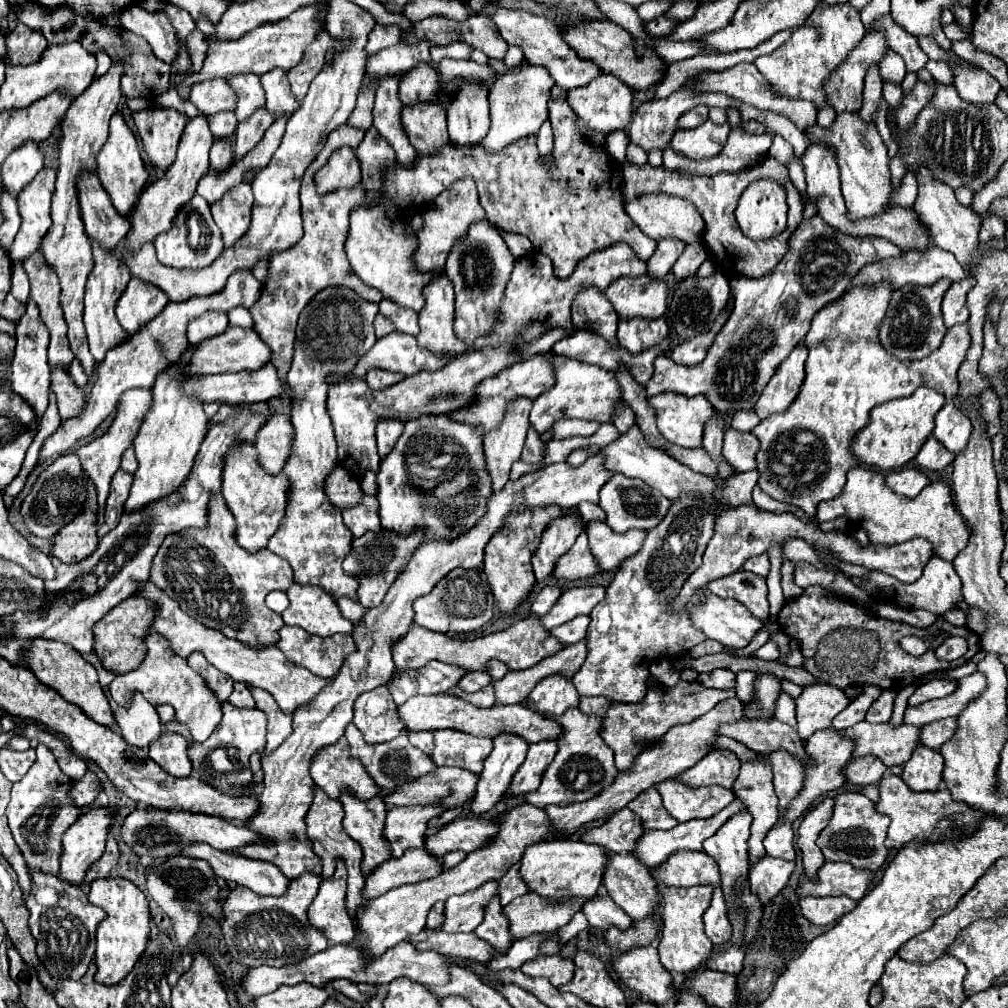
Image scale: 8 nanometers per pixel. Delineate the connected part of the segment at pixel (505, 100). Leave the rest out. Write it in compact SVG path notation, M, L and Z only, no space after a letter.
M525 66L525 68L515 68L513 72L505 72L489 88L491 128L487 136L481 140L481 144L487 150L497 152L523 136L537 134L541 124L547 120L547 100L549 100L549 90L553 88L553 84L555 80L551 78L545 66Z

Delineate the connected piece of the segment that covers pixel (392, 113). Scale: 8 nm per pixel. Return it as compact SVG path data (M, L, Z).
M375 76L371 80L377 82L373 126L393 146L397 160L403 166L411 166L417 152L409 144L409 140L407 140L407 136L401 128L401 104L399 104L399 96L397 96L399 78L395 78L395 76Z

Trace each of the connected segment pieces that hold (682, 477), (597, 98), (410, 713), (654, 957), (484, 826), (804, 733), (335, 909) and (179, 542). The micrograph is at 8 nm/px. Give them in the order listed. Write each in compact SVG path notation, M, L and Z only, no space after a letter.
M631 426L631 430L627 434L621 434L615 442L607 444L601 448L603 454L603 466L611 472L623 472L629 478L641 478L647 486L651 486L653 490L661 492L665 498L669 498L671 502L679 498L681 492L693 492L693 494L711 494L711 490L715 490L717 486L717 478L713 476L705 476L705 474L697 474L691 468L687 468L685 464L677 462L675 458L671 458L669 454L665 454L663 450L651 448L641 430L637 426Z
M601 72L599 78L593 78L591 84L581 86L581 88L573 88L569 92L569 98L567 98L569 106L573 108L573 112L579 118L583 118L589 128L599 130L603 134L611 132L611 130L625 128L629 124L631 112L633 112L631 100L633 100L633 96L631 96L629 86L619 82L619 78L613 78L613 74L605 74L605 72Z
M447 692L409 698L403 706L397 706L397 714L405 722L407 730L431 730L433 732L439 728L455 728L455 730L469 732L473 736L485 736L485 738L495 738L501 732L509 732L509 734L521 736L529 744L541 742L541 740L557 740L561 732L561 726L555 720L549 720L523 704L491 706L487 710L479 710L479 706L471 706L469 702L463 702L461 698L453 698L453 694L447 694Z
M633 948L621 954L613 962L613 968L631 990L641 994L641 998L655 1004L675 1000L677 990L673 988L673 976L659 962L657 948Z
M457 818L455 822L443 826L435 834L425 838L425 850L437 860L441 860L447 852L463 850L471 852L489 842L489 838L497 832L495 822L483 818Z
M805 686L801 696L795 698L797 706L797 734L807 740L815 730L829 728L831 720L849 704L849 698L843 694L843 690L835 686Z
M337 858L335 874L321 880L319 892L309 906L311 926L323 930L331 944L349 944L355 938L355 926L345 906L345 878L345 862Z
M211 494L211 502L207 504L207 520L209 522L205 528L183 530L179 534L169 534L163 540L157 556L153 558L151 582L155 582L155 586L159 586L165 594L175 598L175 602L179 602L181 610L185 614L193 616L197 622L201 622L209 628L221 630L225 636L241 640L249 646L255 646L255 644L271 646L271 644L275 644L277 630L279 630L279 626L283 626L283 620L281 620L281 614L267 608L265 596L271 590L287 590L291 586L291 578L293 578L291 574L293 572L291 572L289 562L285 562L277 554L269 552L267 548L257 550L255 554L243 550L233 538L235 520L233 520L231 512L227 510L221 494Z

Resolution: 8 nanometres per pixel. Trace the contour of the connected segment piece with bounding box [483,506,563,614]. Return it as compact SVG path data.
M555 506L549 508L537 508L533 512L523 512L523 514L513 514L507 518L505 526L493 534L493 538L489 540L489 544L485 546L485 560L483 560L483 572L487 574L487 582L495 594L495 598L499 600L499 608L501 612L511 614L519 602L529 594L535 576L531 570L531 554L539 544L539 538L543 534L543 530L547 528L547 524L561 516L563 512Z

